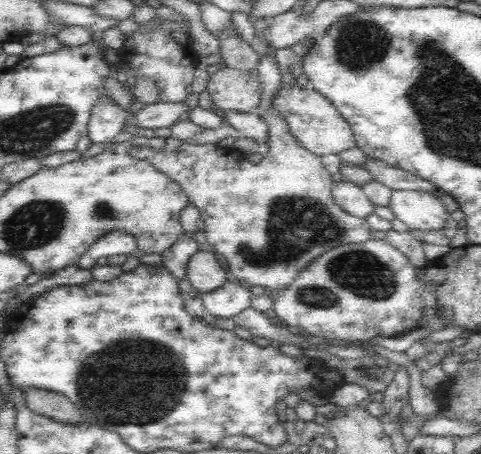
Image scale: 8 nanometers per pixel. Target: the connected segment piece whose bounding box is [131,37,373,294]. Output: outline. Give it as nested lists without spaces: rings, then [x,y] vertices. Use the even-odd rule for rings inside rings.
[[[263,37],[261,40],[265,46],[265,53],[259,55],[260,60],[256,70],[261,91],[257,112],[260,119],[268,125],[270,151],[260,162],[244,160],[242,152],[235,148],[217,149],[216,145],[191,144],[173,137],[165,140],[163,150],[154,151],[147,147],[135,147],[131,149],[131,155],[148,161],[182,187],[189,201],[200,211],[201,219],[204,219],[202,231],[209,244],[207,248],[222,260],[228,276],[246,282],[249,286],[264,286],[267,291],[274,294],[284,290],[294,280],[294,276],[300,270],[304,270],[322,252],[338,244],[366,242],[373,237],[370,233],[371,228],[364,219],[347,214],[334,203],[330,195],[333,184],[330,173],[324,169],[320,157],[298,143],[286,119],[276,109],[274,100],[280,96],[283,85],[282,66],[277,61],[278,48],[263,40]]]

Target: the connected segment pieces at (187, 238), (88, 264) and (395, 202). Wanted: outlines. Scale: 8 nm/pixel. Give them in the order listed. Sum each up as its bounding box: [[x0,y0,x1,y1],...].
[[162,232,200,279],[78,230,138,269],[388,190,450,230]]

